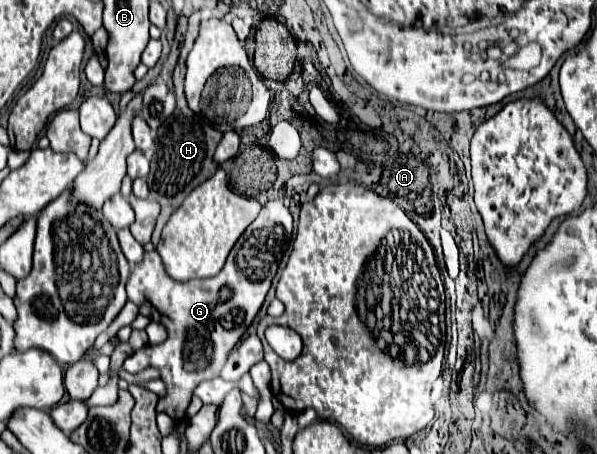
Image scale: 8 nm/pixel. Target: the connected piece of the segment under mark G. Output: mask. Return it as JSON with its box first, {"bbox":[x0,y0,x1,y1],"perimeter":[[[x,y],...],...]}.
{"bbox":[124,199,292,421],"perimeter":[[[282,199],[268,201],[258,217],[240,235],[224,269],[210,279],[196,281],[174,281],[164,273],[162,259],[156,251],[144,253],[144,261],[130,269],[126,293],[130,301],[142,307],[142,313],[154,317],[154,321],[166,327],[166,341],[160,345],[142,347],[136,359],[126,359],[124,369],[128,373],[140,373],[146,367],[156,367],[160,379],[166,385],[164,397],[158,399],[158,411],[164,411],[176,421],[186,421],[190,397],[198,383],[218,377],[230,349],[240,341],[258,309],[264,303],[270,289],[272,277],[276,275],[278,261],[288,247],[292,235],[292,215]]]}

